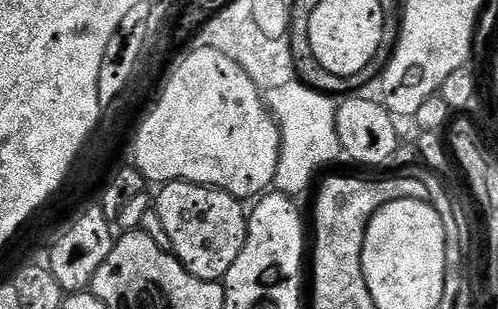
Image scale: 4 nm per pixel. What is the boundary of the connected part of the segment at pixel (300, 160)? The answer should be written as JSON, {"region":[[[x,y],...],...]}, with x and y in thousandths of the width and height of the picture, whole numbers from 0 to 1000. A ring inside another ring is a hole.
{"region":[[[598,256],[526,304],[564,424],[564,495],[550,608],[582,638],[612,621],[633,560],[687,505],[677,417],[679,337],[667,311],[641,301]]]}

